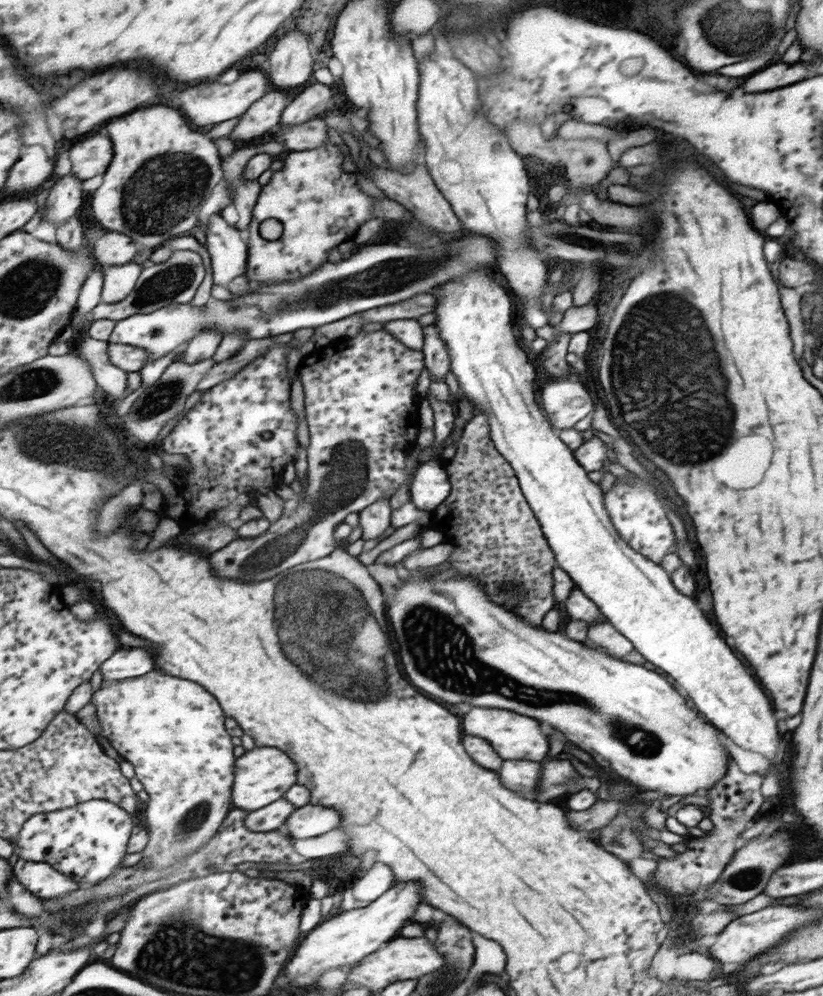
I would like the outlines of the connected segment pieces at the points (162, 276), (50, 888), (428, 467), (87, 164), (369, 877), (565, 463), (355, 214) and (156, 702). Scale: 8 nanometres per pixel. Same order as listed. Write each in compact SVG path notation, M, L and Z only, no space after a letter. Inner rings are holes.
M191 250L174 251L173 256L167 262L154 264L151 268L145 269L139 284L125 300L117 304L100 302L85 320L93 322L99 318L108 318L117 322L134 314L151 314L153 311L175 303L189 303L195 298L195 292L199 290L205 276L207 276L207 266L205 266L201 254Z
M19 858L13 868L14 878L23 882L27 890L35 892L41 900L67 896L83 887L48 862Z
M429 460L415 466L409 482L409 498L418 511L432 511L450 491L443 462Z
M97 134L73 146L69 154L71 154L72 174L81 180L89 180L99 174L106 174L109 165L113 162L115 151L110 136Z
M373 864L367 872L361 872L361 876L356 875L355 878L359 880L355 880L353 886L343 893L343 910L368 905L395 884L393 873L383 864Z
M487 270L481 271L471 271L467 273L465 277L459 277L459 279L453 279L451 281L445 281L443 285L437 285L437 288L431 289L430 294L435 296L435 307L433 307L433 314L435 314L435 321L432 323L439 333L437 336L441 336L441 340L445 342L447 348L447 354L449 354L449 366L450 371L455 380L457 380L458 388L461 388L465 398L472 404L474 412L478 411L483 414L487 414L487 420L490 423L490 434L492 442L495 444L496 449L504 455L504 458L511 464L512 469L516 473L516 477L519 479L520 489L524 493L524 497L528 501L528 505L531 507L533 514L536 514L537 522L543 527L545 538L549 543L549 546L553 549L553 554L556 555L557 566L561 570L565 571L569 578L573 580L576 587L581 590L580 592L595 606L597 606L599 613L607 620L619 634L623 635L629 642L631 642L632 649L635 649L641 656L653 664L655 668L663 670L665 674L668 674L673 678L674 682L683 690L686 696L689 696L689 700L693 702L693 706L697 707L697 712L701 713L703 718L709 720L714 727L720 730L720 734L723 734L726 740L731 741L734 745L737 745L745 750L753 750L753 752L761 752L763 756L767 756L769 760L775 758L775 752L777 752L777 746L779 746L779 734L777 734L777 728L775 728L775 718L773 718L773 710L771 710L771 704L769 700L765 698L763 690L759 688L759 684L753 680L753 676L747 672L747 668L735 658L735 654L731 652L731 648L723 642L723 638L719 638L719 634L713 630L713 626L703 618L701 610L695 606L695 602L691 604L691 598L687 598L680 594L680 592L673 587L671 581L671 576L668 571L664 569L660 564L654 563L652 559L645 558L639 552L634 551L632 547L621 538L619 532L612 525L611 518L604 506L604 494L601 492L598 484L593 483L589 478L587 478L587 471L576 461L575 454L573 450L561 439L557 432L553 429L551 424L547 420L547 416L543 413L543 410L539 408L539 404L535 402L535 378L537 378L537 370L533 364L527 364L527 354L519 348L519 336L515 334L515 324L511 322L511 300L507 296L507 292L495 282L495 278L491 276L491 272Z
M325 146L317 150L305 150L305 152L293 152L287 158L287 164L281 172L277 172L271 183L265 184L261 190L261 196L257 200L257 206L253 212L253 222L249 224L249 266L244 276L249 278L248 284L255 288L257 285L269 285L285 281L296 281L299 277L307 277L315 269L327 262L328 252L335 246L345 242L365 220L371 218L369 214L369 198L355 186L355 176L345 174L343 170L343 150L337 146ZM269 218L277 218L284 226L284 232L279 241L265 240L261 236L261 224Z
M153 669L153 672L144 674L141 678L131 678L131 680L103 680L101 684L101 690L94 692L91 703L96 708L96 717L99 721L101 731L99 735L106 738L111 746L115 748L116 752L127 760L135 770L135 777L143 784L144 790L149 794L149 801L146 807L146 824L149 830L151 838L147 847L142 850L142 858L139 861L143 863L143 866L149 866L149 868L157 868L159 870L165 870L165 868L171 868L177 864L177 862L184 862L195 854L197 850L207 845L212 840L213 836L217 834L217 830L221 828L221 824L224 824L225 820L231 812L231 794L233 794L233 780L235 780L235 754L233 754L233 738L231 734L227 732L225 728L225 714L223 714L223 708L219 706L217 698L213 698L213 694L209 694L201 684L197 682L189 682L189 680L183 680L183 678L175 678L175 676L169 676L169 674L163 674L159 670Z

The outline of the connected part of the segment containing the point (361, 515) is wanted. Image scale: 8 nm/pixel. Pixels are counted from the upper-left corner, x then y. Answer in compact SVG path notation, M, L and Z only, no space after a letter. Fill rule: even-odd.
M380 498L367 508L358 512L358 524L361 526L360 538L364 540L383 540L383 532L389 528L389 506L387 500Z

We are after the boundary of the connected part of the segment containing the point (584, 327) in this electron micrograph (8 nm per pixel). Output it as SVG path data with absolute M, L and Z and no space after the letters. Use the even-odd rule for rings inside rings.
M591 304L567 308L565 312L562 313L561 320L557 325L545 325L541 328L536 328L536 336L543 338L543 340L551 340L553 336L557 334L565 334L565 332L573 334L576 332L588 331L591 328L597 318L597 309Z

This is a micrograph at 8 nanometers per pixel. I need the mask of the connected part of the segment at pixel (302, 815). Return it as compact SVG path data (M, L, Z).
M305 806L297 808L295 816L289 822L285 822L285 828L295 838L311 838L337 828L339 822L341 822L339 812L335 812L333 808Z

